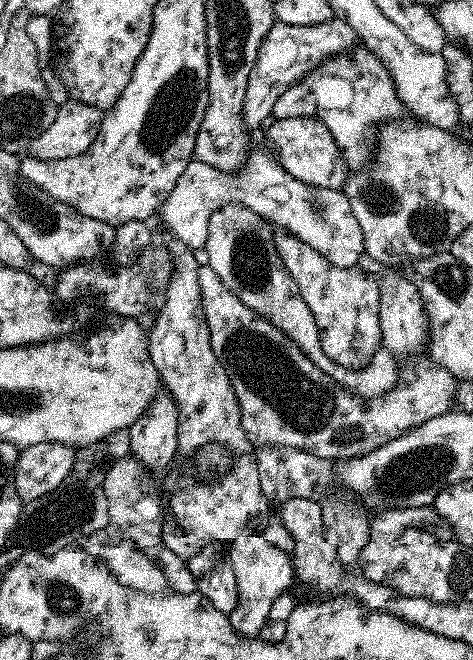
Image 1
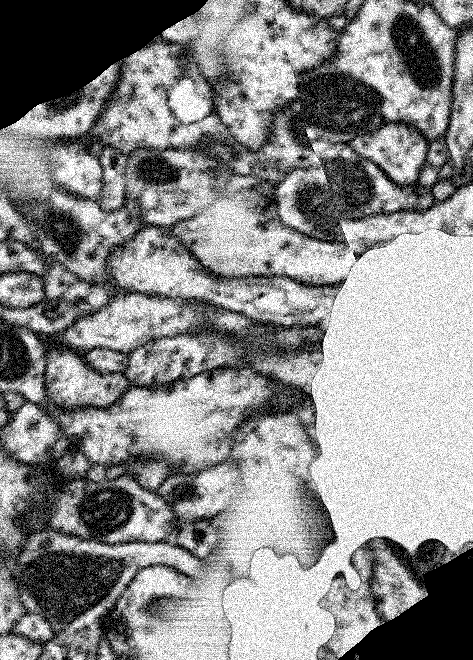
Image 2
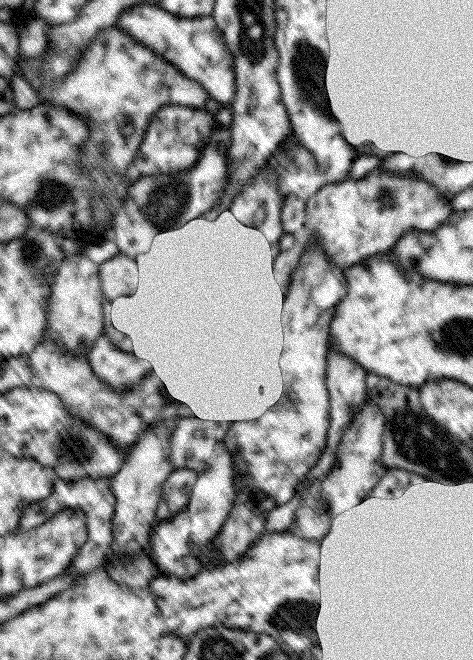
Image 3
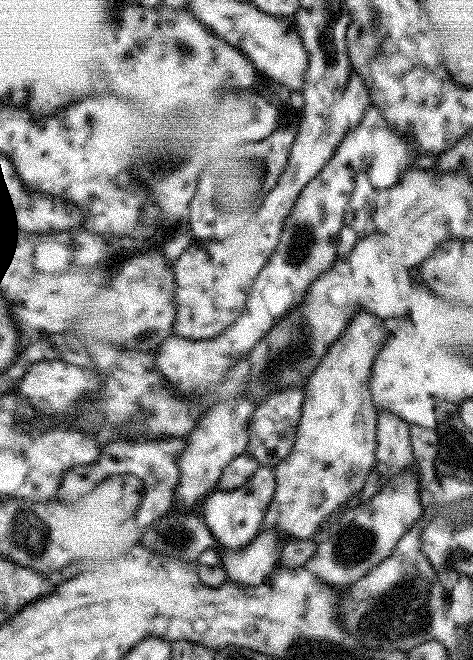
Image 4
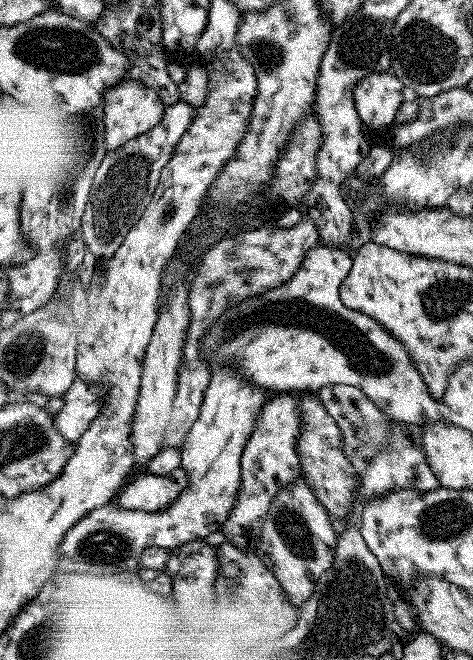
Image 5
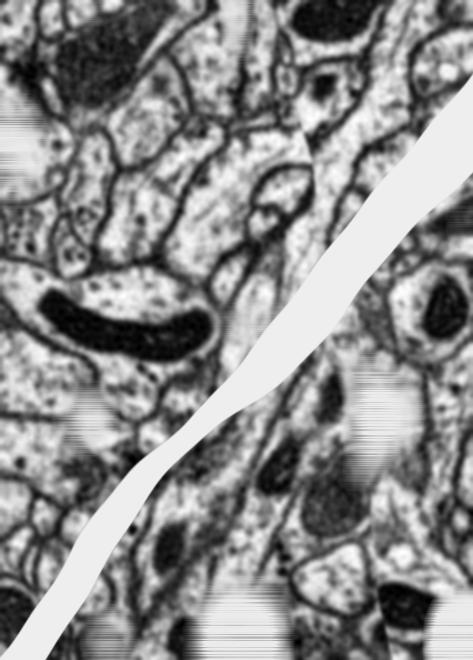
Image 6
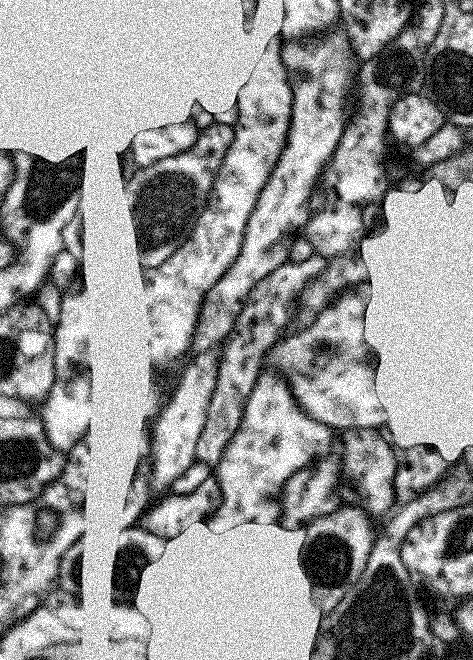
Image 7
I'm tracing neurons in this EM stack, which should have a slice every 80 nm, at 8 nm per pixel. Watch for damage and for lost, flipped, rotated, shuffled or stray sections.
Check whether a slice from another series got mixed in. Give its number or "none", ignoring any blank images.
none

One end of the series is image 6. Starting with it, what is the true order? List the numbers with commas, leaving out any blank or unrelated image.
6, 5, 7, 2, 4, 3, 1

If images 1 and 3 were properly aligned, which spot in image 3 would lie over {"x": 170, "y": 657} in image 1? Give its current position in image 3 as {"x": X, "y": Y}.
{"x": 300, "y": 593}

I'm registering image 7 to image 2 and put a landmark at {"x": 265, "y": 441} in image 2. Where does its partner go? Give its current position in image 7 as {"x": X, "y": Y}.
{"x": 338, "y": 384}

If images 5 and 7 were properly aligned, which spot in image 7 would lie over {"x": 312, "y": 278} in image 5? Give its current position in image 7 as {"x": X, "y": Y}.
{"x": 331, "y": 314}

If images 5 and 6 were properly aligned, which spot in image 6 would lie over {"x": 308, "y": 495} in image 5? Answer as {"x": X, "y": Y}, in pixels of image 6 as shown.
{"x": 119, "y": 169}

